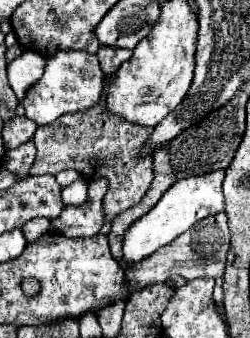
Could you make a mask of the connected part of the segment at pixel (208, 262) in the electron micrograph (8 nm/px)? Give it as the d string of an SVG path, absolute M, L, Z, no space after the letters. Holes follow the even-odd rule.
M222 212L218 216L204 218L202 222L198 222L198 226L194 226L194 230L188 230L186 234L182 234L182 238L176 238L174 242L170 242L170 246L164 246L162 250L154 252L152 256L144 258L142 262L138 262L130 270L126 270L128 292L136 292L136 290L142 290L152 284L166 282L174 274L178 274L186 280L220 278L220 276L224 276L224 268L226 268L228 242L230 242L230 232L228 232L226 214ZM192 232L194 232L194 244L190 242Z

